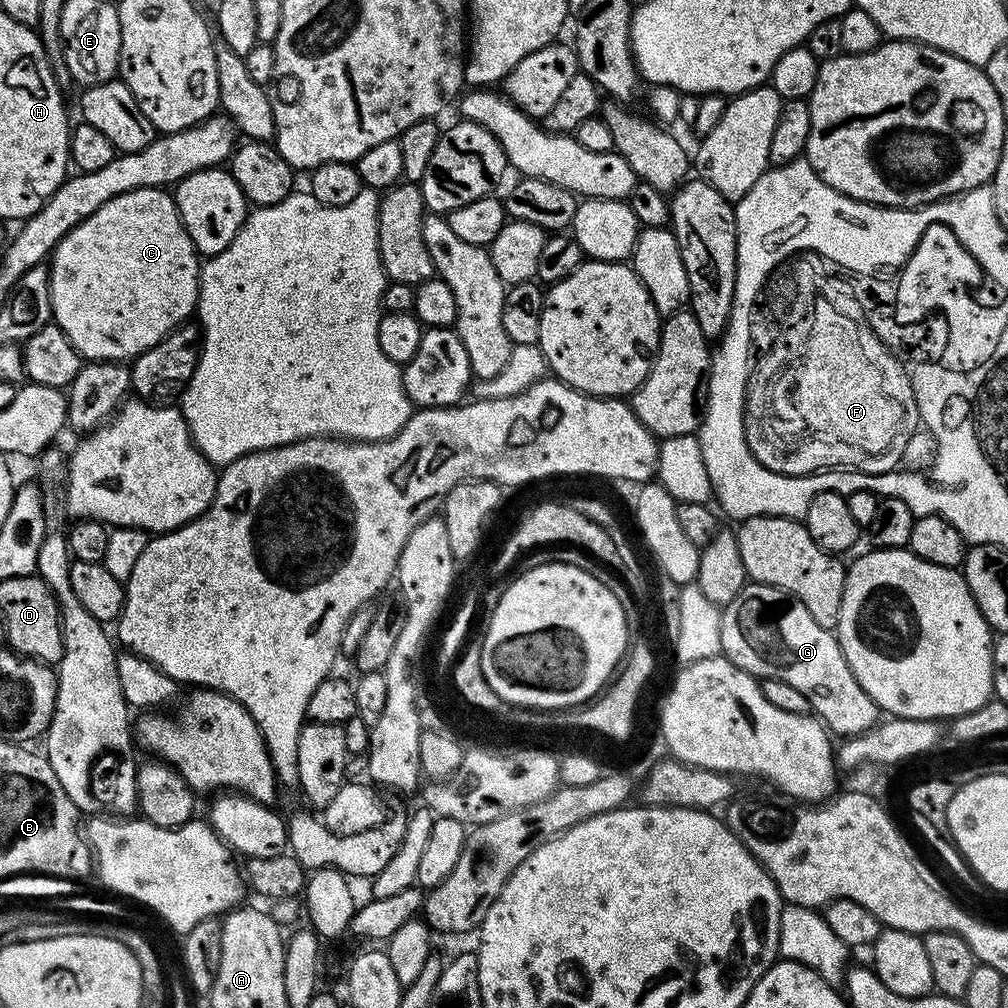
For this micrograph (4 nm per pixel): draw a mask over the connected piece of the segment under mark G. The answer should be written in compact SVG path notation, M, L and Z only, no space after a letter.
M745 583L739 594L721 611L720 650L725 660L744 672L760 680L778 678L789 686L794 686L794 690L806 694L812 712L823 721L829 733L836 735L837 732L840 738L860 736L863 732L869 732L881 719L881 709L876 707L870 694L866 694L866 690L862 690L862 686L854 678L842 654L835 631L818 626L818 622L810 618L808 607L798 597L783 592L772 584Z

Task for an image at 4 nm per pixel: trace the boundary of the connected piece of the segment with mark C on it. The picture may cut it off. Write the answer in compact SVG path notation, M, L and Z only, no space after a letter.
M139 188L127 192L106 202L106 206L90 214L90 218L57 242L50 256L53 321L85 361L131 362L165 340L195 313L201 263L190 234L180 221L175 199L165 189Z

